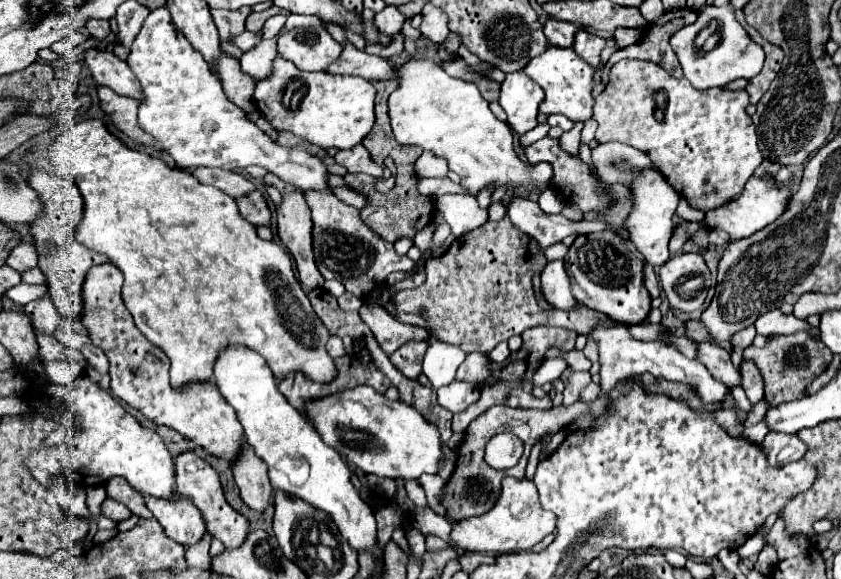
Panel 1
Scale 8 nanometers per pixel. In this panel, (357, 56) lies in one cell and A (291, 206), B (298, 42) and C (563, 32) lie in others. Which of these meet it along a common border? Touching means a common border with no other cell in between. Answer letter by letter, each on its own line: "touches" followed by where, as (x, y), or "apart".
A: apart
B: touches (336, 60)
C: apart

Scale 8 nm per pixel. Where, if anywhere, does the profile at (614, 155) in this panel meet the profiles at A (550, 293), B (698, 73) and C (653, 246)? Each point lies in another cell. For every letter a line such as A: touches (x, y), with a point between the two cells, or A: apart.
A: apart
B: apart
C: touches (636, 170)

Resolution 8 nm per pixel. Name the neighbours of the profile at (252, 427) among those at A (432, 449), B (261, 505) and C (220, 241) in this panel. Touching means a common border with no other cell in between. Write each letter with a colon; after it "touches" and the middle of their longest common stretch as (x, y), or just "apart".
A: touches (328, 444)
B: touches (263, 462)
C: touches (251, 350)

